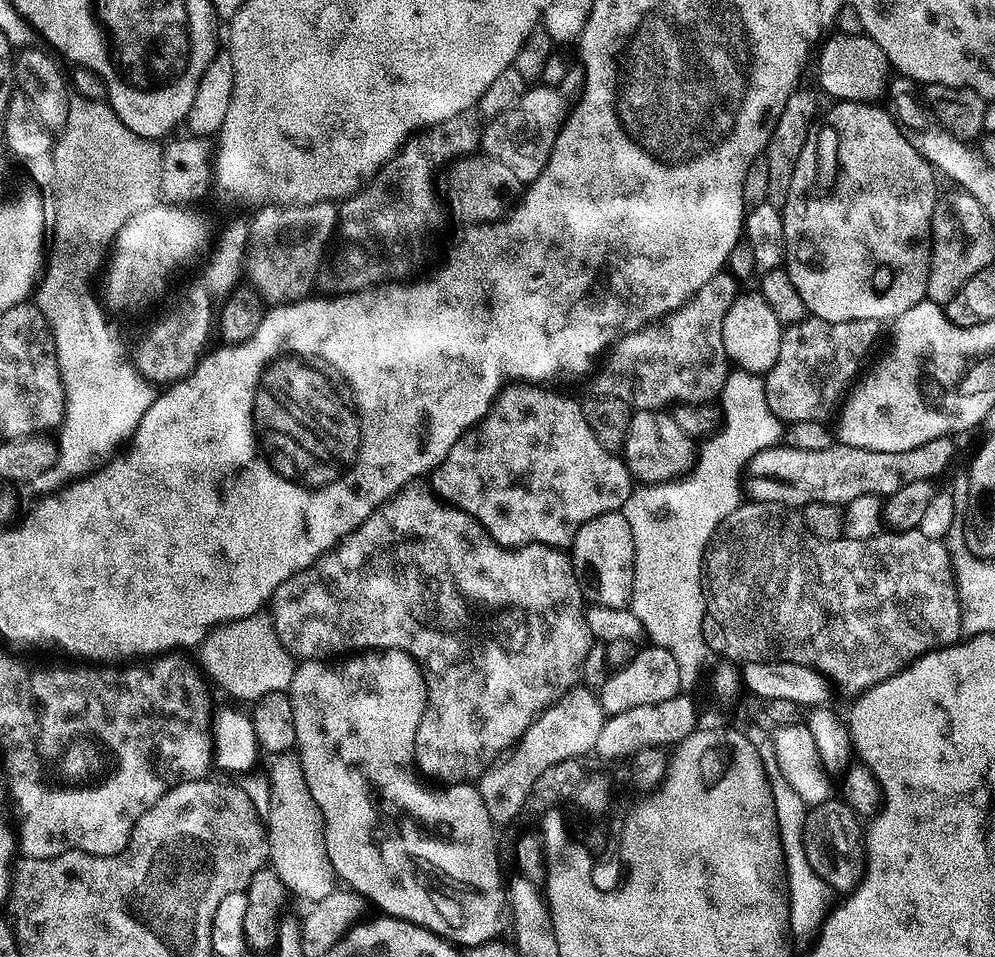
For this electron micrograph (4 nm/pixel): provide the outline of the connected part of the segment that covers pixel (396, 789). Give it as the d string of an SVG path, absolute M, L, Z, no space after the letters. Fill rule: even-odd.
M397 648L365 650L359 654L349 655L339 662L301 660L294 670L290 695L296 727L296 748L302 762L302 770L306 774L306 786L310 786L310 794L314 794L314 802L318 802L318 810L324 819L326 854L332 863L333 872L353 892L359 892L369 905L377 904L385 917L408 920L436 933L440 928L440 896L432 896L432 864L426 864L424 858L414 854L416 850L422 852L422 820L430 818L441 806L454 806L454 800L451 795L443 795L436 788L427 788L419 771L408 776L408 752L414 752L414 734L418 734L418 722L426 710L428 701L424 672L410 653Z

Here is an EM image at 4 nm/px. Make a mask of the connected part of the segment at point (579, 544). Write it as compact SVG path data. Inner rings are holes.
M623 511L607 512L598 518L590 518L590 522L583 524L572 540L570 555L580 587L592 604L611 608L626 608L631 605L636 555L630 522L626 522Z

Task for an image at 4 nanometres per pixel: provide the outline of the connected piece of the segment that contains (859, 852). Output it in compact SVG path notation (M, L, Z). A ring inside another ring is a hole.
M831 798L820 805L809 807L804 823L804 849L806 862L826 882L833 893L847 894L860 885L864 878L866 863L866 849L862 839L862 826L860 828L858 816L851 804L843 799Z

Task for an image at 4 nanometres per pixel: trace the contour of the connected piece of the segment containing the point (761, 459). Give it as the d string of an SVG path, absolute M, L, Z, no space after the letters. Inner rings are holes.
M943 436L934 442L922 442L922 446L914 450L898 450L897 452L852 448L849 444L842 443L822 450L802 450L787 446L764 448L758 454L754 454L754 458L750 458L748 464L744 465L742 492L749 501L774 502L797 510L803 509L804 505L810 502L830 502L846 506L854 498L863 496L887 498L898 490L910 486L910 482L935 481L936 476L942 475L951 464L952 455L956 452L956 442L951 436Z

